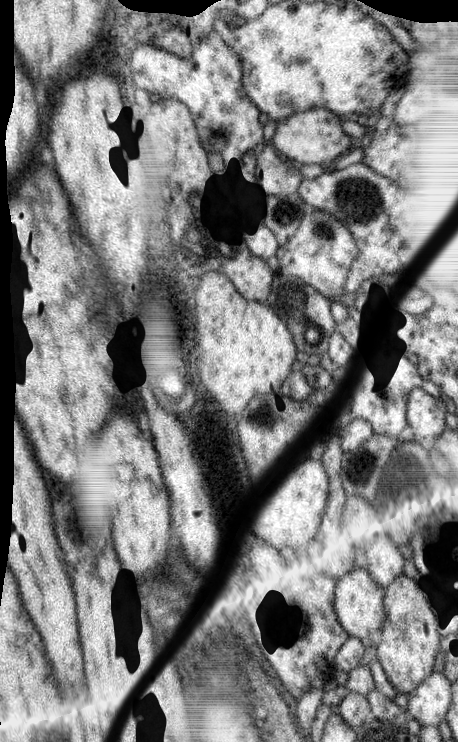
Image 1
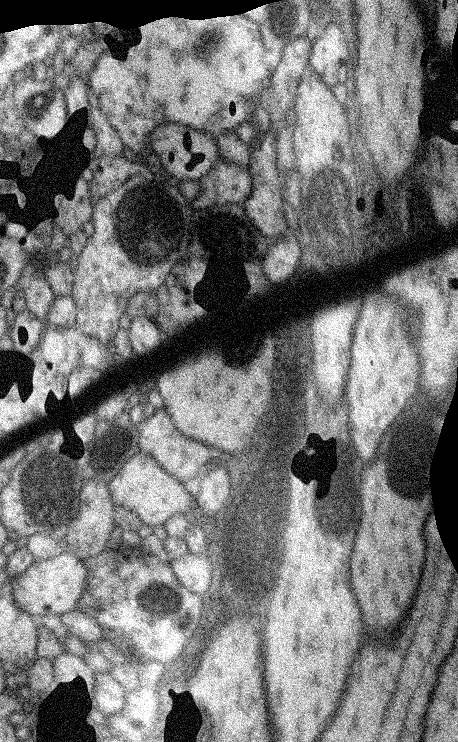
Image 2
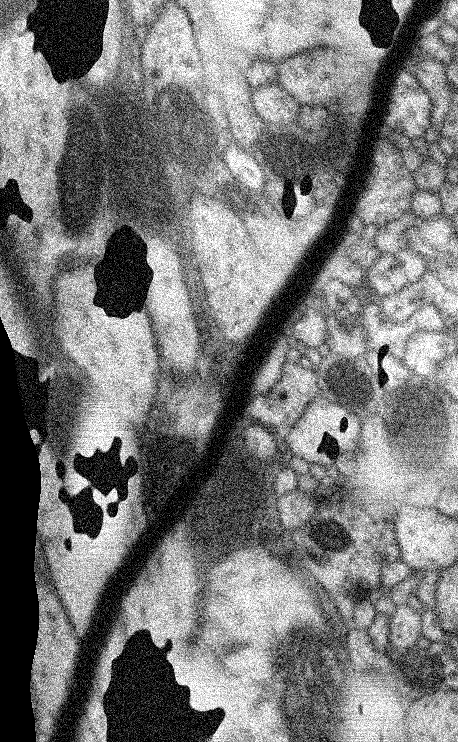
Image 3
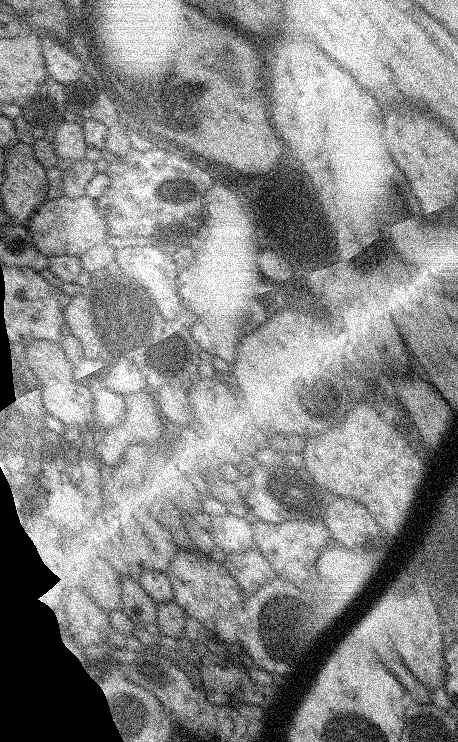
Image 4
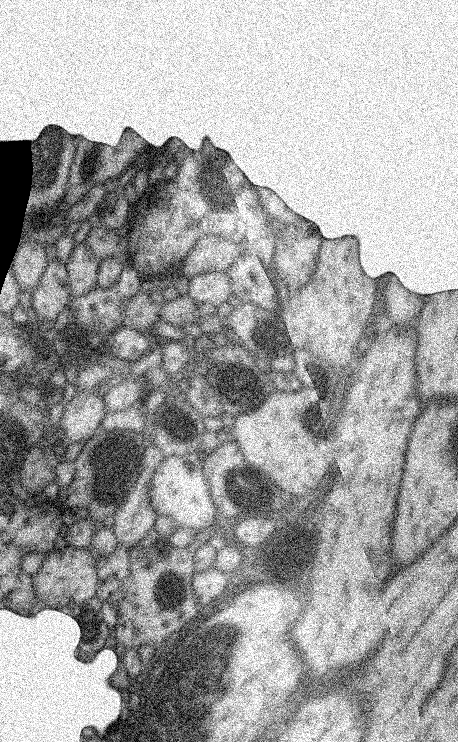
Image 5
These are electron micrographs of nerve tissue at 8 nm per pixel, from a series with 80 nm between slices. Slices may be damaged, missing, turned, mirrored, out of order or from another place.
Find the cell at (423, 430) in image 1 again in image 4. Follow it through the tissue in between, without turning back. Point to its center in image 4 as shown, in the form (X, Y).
(110, 408)

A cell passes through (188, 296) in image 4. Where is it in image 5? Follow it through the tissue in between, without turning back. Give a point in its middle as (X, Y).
(179, 488)

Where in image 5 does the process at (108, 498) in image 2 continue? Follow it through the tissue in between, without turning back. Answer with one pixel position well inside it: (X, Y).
(133, 519)

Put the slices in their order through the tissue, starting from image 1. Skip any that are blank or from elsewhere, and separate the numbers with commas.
1, 2, 3, 4, 5

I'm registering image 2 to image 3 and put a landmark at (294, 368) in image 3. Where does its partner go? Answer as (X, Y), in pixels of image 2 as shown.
(157, 417)

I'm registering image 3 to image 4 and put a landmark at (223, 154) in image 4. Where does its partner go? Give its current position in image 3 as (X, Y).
(272, 564)

